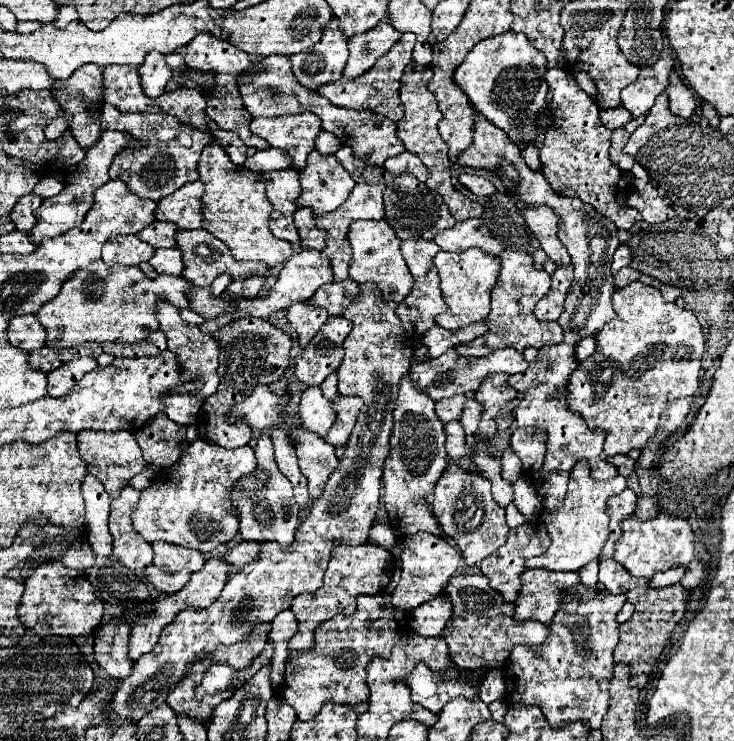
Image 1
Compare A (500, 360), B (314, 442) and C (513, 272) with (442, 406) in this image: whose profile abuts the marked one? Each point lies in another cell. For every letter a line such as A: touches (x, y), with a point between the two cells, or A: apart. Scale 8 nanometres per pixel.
A: touches (451, 396)
B: apart
C: apart

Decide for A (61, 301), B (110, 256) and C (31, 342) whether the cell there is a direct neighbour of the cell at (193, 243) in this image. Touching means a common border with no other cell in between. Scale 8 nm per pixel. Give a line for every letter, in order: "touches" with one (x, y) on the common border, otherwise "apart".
A: touches (187, 279)
B: apart
C: apart

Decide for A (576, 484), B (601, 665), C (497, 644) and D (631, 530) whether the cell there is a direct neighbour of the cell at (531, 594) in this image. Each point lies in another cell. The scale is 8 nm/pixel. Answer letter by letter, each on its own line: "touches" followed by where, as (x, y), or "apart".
A: touches (552, 569)
B: touches (563, 602)
C: touches (526, 619)
D: apart

